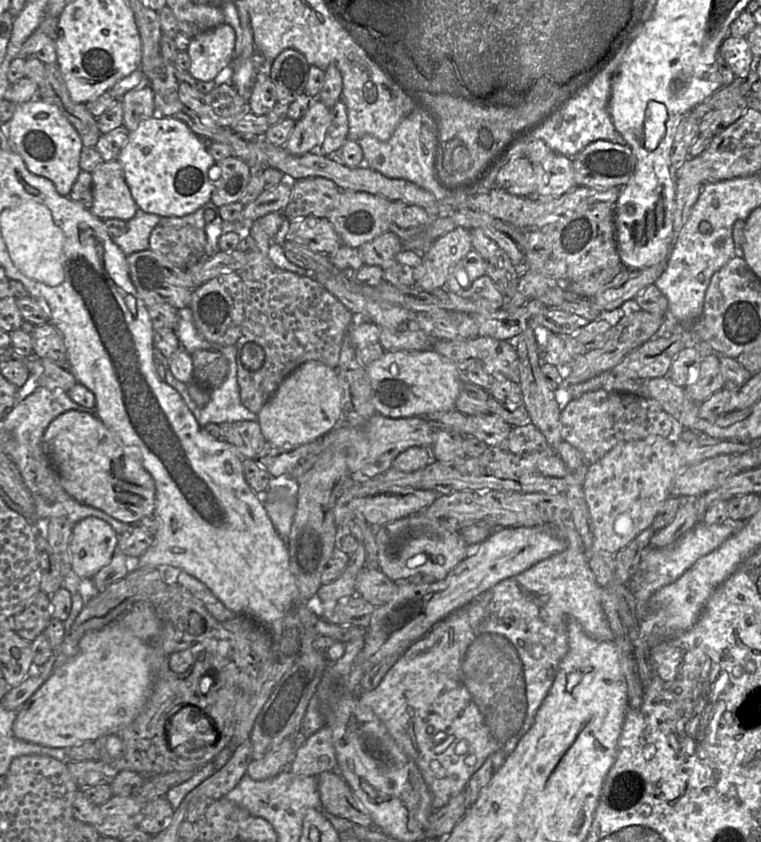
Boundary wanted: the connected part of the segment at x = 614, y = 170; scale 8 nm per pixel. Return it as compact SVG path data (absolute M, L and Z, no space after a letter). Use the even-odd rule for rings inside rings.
M596 140L572 158L578 186L623 188L633 177L637 158L627 144Z

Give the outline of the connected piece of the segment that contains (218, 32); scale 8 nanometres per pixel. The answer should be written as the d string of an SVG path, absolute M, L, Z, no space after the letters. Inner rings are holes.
M222 23L190 39L186 50L190 57L189 73L196 80L211 81L234 58L235 31Z

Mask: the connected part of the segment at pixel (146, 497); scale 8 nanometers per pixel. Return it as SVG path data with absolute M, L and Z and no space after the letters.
M71 410L59 415L44 432L42 450L57 472L65 492L76 501L131 525L138 524L143 518L155 512L154 479L132 450L125 448L121 440L95 414Z

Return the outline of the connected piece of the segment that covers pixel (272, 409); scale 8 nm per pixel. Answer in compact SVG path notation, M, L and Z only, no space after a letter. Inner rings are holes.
M320 361L299 365L279 385L257 413L265 440L277 448L291 448L317 440L333 430L342 416L343 392L336 368Z

